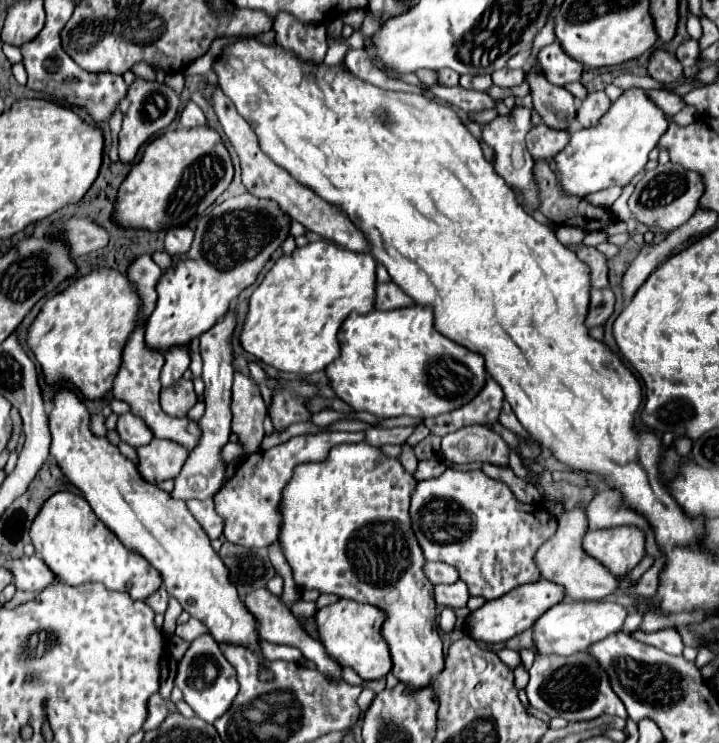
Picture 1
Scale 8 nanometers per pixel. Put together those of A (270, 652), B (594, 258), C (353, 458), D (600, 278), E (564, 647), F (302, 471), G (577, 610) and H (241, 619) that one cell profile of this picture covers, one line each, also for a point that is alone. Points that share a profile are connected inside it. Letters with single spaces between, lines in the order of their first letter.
A
B D
C F
E G
H

